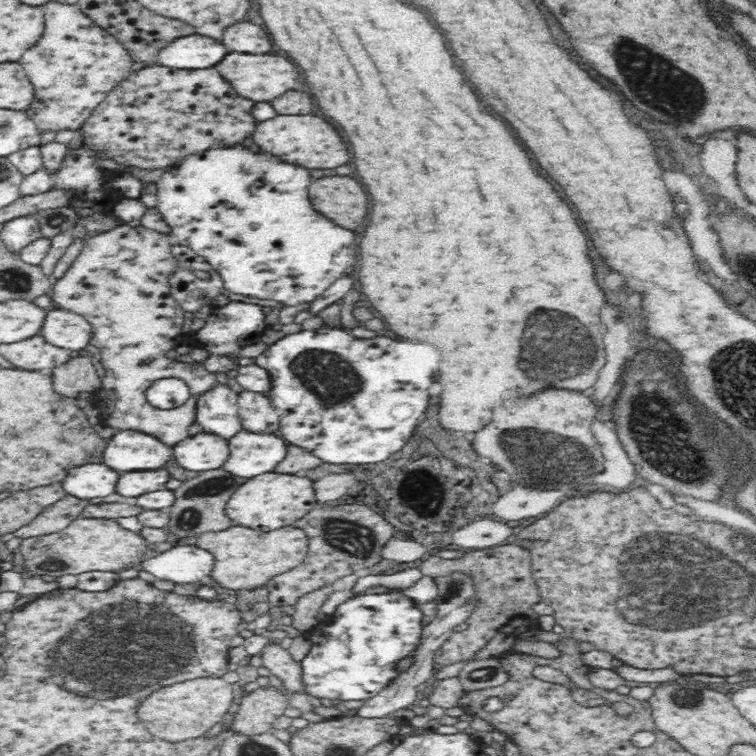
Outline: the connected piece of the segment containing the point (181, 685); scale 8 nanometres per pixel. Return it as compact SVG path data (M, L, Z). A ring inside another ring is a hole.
M221 676L187 679L152 692L140 702L136 714L154 737L173 743L182 742L203 736L207 730L214 729L224 714L235 708L235 697L232 684Z

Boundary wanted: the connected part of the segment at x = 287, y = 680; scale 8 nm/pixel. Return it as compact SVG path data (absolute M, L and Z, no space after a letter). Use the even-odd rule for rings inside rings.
M270 641L260 654L263 660L261 668L263 673L278 676L288 694L292 692L304 693L304 685L300 679L302 667L292 658L287 648L284 648L281 643L275 644Z

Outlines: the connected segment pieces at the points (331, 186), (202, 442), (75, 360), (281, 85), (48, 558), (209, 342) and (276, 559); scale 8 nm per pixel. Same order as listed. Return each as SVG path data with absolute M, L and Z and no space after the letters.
M348 176L320 178L310 184L310 202L336 226L356 230L368 212L366 190Z
M196 434L178 442L178 446L174 446L174 456L182 468L206 472L220 468L228 460L228 446L229 442L216 434Z
M90 356L72 357L68 362L57 366L52 370L52 380L54 380L54 392L56 394L72 399L78 399L82 393L92 396L102 386L101 378L96 375L96 368L92 364Z
M228 54L226 60L214 66L214 68L222 75L222 79L226 79L234 92L242 98L250 99L256 102L268 102L288 90L296 90L302 88L302 84L298 82L298 70L296 66L282 58L282 56L270 56L270 54Z
M81 516L76 518L76 520L72 520L66 528L63 528L62 530L52 533L52 534L45 534L40 537L31 537L21 540L21 544L19 545L18 552L21 554L21 556L24 559L25 566L30 570L31 573L45 573L49 570L58 570L58 574L54 574L54 576L60 576L60 574L84 574L85 572L94 572L94 571L104 571L104 572L115 572L115 571L122 571L122 568L126 569L128 566L138 566L142 560L140 558L145 558L145 555L147 554L147 546L146 546L146 540L136 534L136 532L124 529L119 523L114 522L114 520L104 520L104 518L82 518Z
M247 300L245 302L230 302L223 307L217 307L213 313L205 320L203 327L193 332L193 339L196 340L196 346L200 346L209 352L208 358L201 364L206 370L213 373L226 373L230 369L237 367L235 362L242 349L248 344L256 342L256 338L268 327L264 315L262 304L256 300Z
M234 526L222 532L208 532L198 536L196 546L214 554L216 564L212 570L212 578L222 588L246 591L262 587L262 584L265 585L270 578L294 570L305 562L309 550L306 534L294 526L284 526L272 532L258 532L258 530Z

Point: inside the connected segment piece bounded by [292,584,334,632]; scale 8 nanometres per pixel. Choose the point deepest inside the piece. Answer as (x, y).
(308, 606)

